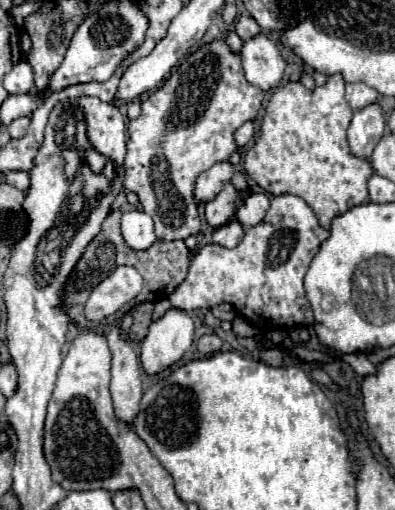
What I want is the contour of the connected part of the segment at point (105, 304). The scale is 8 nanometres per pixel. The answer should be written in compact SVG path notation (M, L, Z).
M118 267L92 291L84 313L90 321L100 321L108 315L114 315L120 307L132 301L140 293L140 289L140 273L134 267Z

